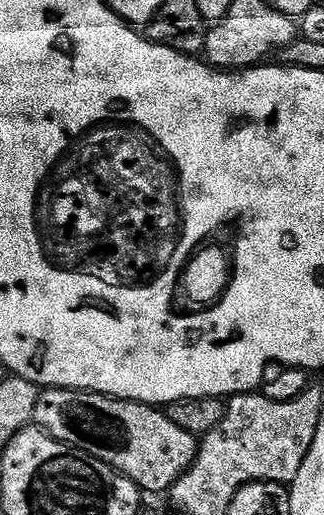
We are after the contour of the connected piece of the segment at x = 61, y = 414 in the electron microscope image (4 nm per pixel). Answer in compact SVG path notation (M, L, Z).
M46 388L40 393L32 423L59 442L69 444L80 452L91 454L103 463L110 464L120 475L135 482L142 493L168 493L179 478L195 462L199 447L198 437L193 436L183 426L171 422L168 411L152 404L138 404L135 400L120 400L114 396L104 396L98 392L77 392L73 388Z

